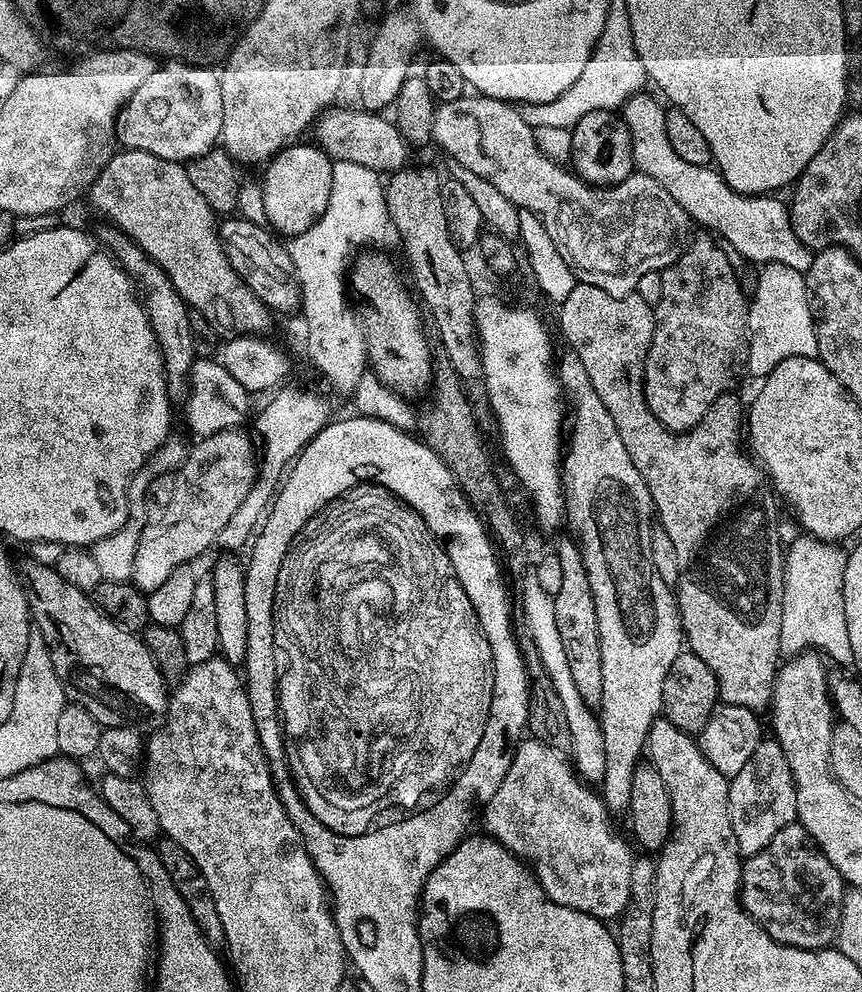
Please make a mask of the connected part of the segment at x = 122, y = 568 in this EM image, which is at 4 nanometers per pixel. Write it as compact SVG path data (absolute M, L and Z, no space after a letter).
M170 438L144 463L142 470L131 480L131 486L128 488L128 516L126 523L114 534L107 536L106 539L100 539L92 546L92 553L97 559L97 565L101 567L104 580L110 581L129 581L134 575L134 554L137 553L138 540L141 538L142 530L148 524L150 513L146 504L146 496L150 486L157 480L158 476L166 474L173 475L188 457L187 443L183 443L176 438Z

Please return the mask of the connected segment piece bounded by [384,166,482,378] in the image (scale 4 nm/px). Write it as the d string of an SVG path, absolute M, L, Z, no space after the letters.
M406 166L402 168L399 172L393 172L387 177L386 187L384 189L384 197L386 198L386 206L388 207L388 219L390 221L391 227L394 229L394 232L397 232L400 235L400 240L404 243L404 252L408 255L408 264L412 267L412 280L416 283L415 291L418 293L420 291L419 299L422 301L424 299L423 307L426 309L428 307L428 312L432 315L432 324L436 327L436 332L440 335L440 344L444 347L444 352L446 355L447 363L452 365L454 371L461 378L467 378L467 376L476 376L479 377L482 372L481 362L480 362L480 337L476 332L476 301L478 299L478 292L475 292L472 289L472 280L468 277L468 268L464 265L464 260L462 257L461 249L457 248L456 244L450 238L450 230L446 226L446 210L442 206L442 194L440 193L440 186L442 183L442 176L439 176L436 172L431 172L428 168L412 168L413 166Z

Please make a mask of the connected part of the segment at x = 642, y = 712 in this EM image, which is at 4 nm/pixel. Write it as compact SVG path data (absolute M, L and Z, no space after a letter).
M565 354L558 360L558 388L572 407L572 433L569 436L567 433L566 451L562 456L564 510L567 523L572 523L576 531L574 536L580 545L582 562L586 562L586 574L590 574L590 590L594 590L594 610L598 610L598 634L602 646L602 694L598 705L602 744L606 746L602 795L604 804L619 814L630 802L630 785L634 783L634 770L640 767L645 755L648 731L661 715L666 674L682 651L684 629L673 589L662 582L658 570L654 570L654 509L650 490L642 474L638 474L638 466L634 466L630 454L626 454L614 418L610 418L610 410L606 410L602 398L598 398L594 386L590 386L590 374L586 374L586 366L582 366L578 357Z

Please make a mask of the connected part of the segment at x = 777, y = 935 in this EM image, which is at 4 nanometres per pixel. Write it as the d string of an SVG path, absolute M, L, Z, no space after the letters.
M798 822L778 830L778 834L774 834L774 839L770 841L770 846L747 857L740 870L740 903L744 905L748 915L764 927L770 938L792 948L826 948L839 937L845 891L844 879L842 874L838 874L834 862L830 862L830 858L822 854L814 838L810 838L808 831Z

